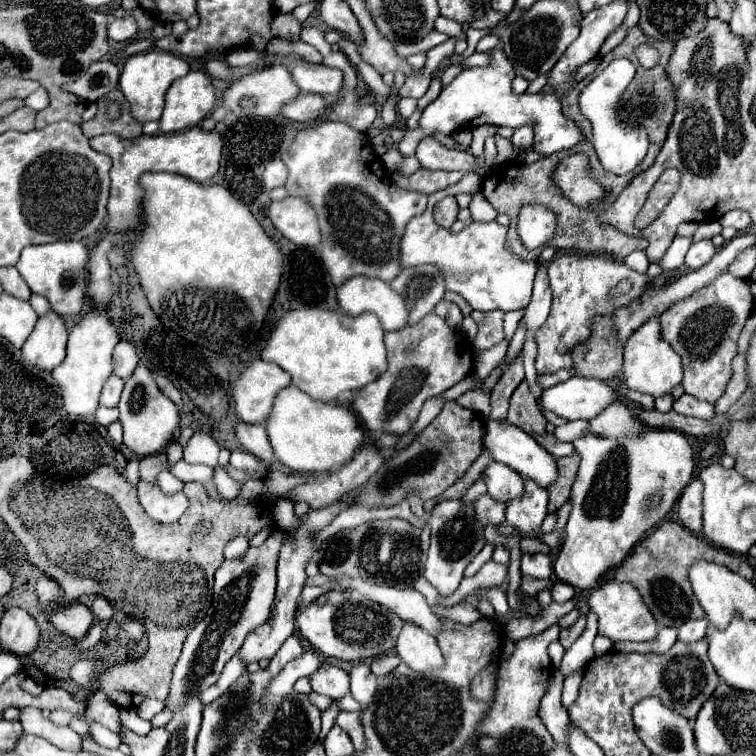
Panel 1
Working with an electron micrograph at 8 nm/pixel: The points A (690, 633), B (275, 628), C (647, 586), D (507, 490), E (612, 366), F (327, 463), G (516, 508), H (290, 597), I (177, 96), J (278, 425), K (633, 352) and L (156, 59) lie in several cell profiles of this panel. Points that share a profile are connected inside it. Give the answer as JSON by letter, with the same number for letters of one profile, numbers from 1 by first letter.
{"A":1,"B":2,"C":3,"D":4,"E":5,"F":6,"G":7,"H":2,"I":8,"J":6,"K":9,"L":10}

